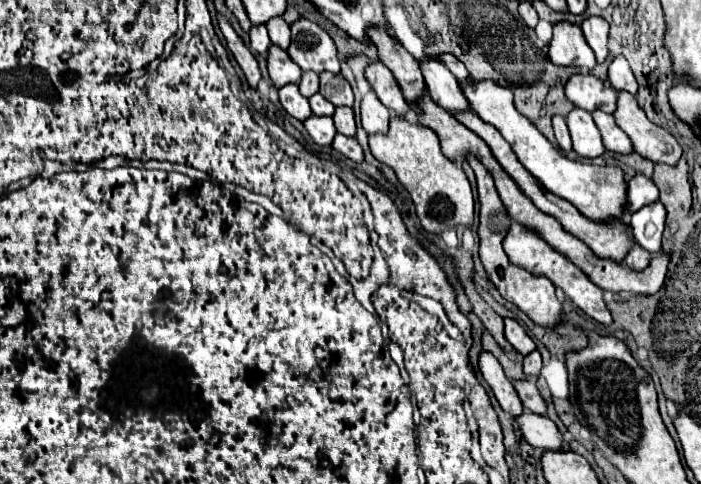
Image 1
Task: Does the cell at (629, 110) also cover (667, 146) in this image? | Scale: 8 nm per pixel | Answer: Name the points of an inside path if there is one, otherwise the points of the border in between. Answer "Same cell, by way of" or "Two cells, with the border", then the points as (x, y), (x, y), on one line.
Same cell, by way of (643, 134)

